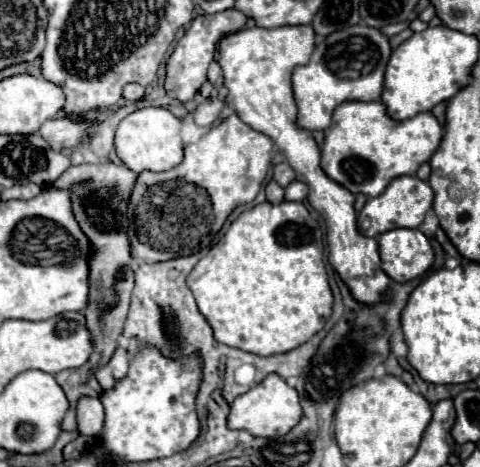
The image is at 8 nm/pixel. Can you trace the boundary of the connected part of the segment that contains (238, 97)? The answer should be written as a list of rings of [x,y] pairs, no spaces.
[[[287,25],[287,27],[275,27],[275,29],[263,29],[263,27],[253,27],[253,29],[241,29],[239,33],[231,33],[221,39],[219,43],[219,65],[225,75],[225,85],[229,89],[227,103],[235,109],[235,113],[245,121],[249,127],[265,133],[271,137],[277,145],[277,149],[287,157],[287,163],[295,169],[297,179],[303,181],[309,187],[309,203],[323,215],[325,225],[327,225],[327,245],[329,245],[329,263],[333,269],[339,273],[343,283],[349,287],[351,295],[355,301],[363,305],[375,305],[381,301],[381,295],[389,287],[389,277],[381,269],[381,259],[379,259],[379,247],[377,241],[371,237],[365,237],[357,231],[357,215],[353,209],[355,197],[343,189],[339,183],[331,181],[323,169],[319,167],[319,147],[313,141],[311,133],[299,129],[295,125],[295,115],[297,107],[293,101],[293,91],[291,91],[291,71],[297,65],[305,65],[315,49],[315,31],[311,25]]]

